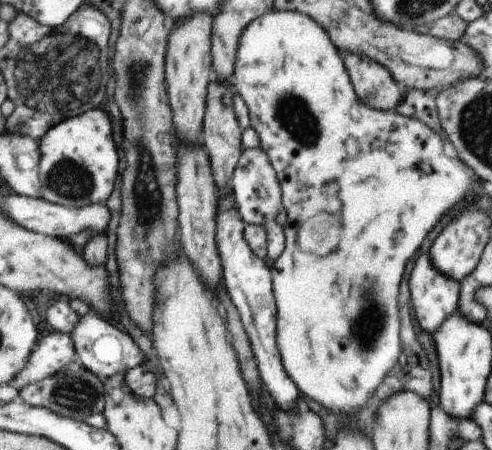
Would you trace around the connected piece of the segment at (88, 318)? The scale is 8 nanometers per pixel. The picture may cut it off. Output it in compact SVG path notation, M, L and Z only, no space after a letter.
M95 311L81 317L75 330L71 332L71 338L75 342L78 360L89 368L93 374L97 374L102 380L107 380L119 372L127 372L136 366L147 362L147 356L133 336L122 327L117 327L107 320L103 320Z

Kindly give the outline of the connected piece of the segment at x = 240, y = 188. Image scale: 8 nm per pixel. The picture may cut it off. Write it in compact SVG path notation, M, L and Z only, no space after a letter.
M261 147L247 148L241 155L233 175L233 192L237 200L237 208L247 225L265 226L267 228L267 257L276 260L284 253L285 232L283 226L276 223L279 210L283 207L283 192L276 167L267 152Z

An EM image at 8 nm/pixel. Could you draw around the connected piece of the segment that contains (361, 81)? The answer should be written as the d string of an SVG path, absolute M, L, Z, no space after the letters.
M343 54L360 101L373 110L393 110L403 100L402 87L385 66L357 54Z

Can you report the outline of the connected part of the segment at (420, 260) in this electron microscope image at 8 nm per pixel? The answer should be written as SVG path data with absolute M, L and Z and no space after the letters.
M427 252L419 253L413 260L413 268L409 272L408 292L411 298L411 313L416 329L422 335L431 335L439 326L459 308L460 282L447 278L445 274L433 268Z

